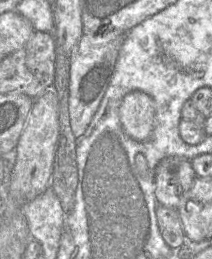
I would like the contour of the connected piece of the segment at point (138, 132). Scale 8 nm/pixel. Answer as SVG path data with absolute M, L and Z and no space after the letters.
M143 91L126 94L119 108L119 119L123 131L131 139L143 142L150 138L155 126L156 108L154 100Z

